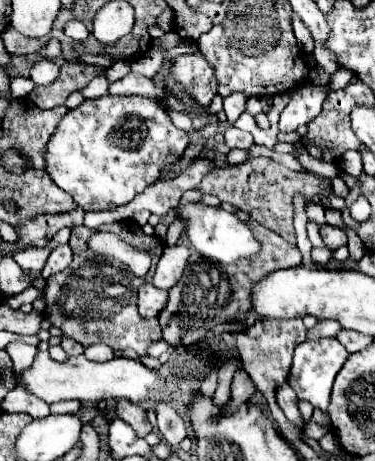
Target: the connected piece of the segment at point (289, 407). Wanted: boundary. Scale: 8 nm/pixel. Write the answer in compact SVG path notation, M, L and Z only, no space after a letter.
M283 384L279 390L277 390L277 402L281 406L281 410L285 412L287 420L293 422L299 430L303 430L303 416L297 408L297 396L295 392L289 388L289 384Z

